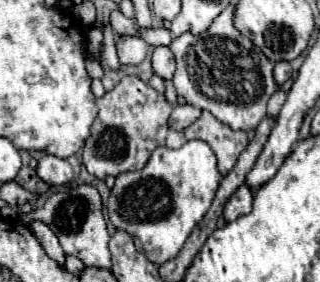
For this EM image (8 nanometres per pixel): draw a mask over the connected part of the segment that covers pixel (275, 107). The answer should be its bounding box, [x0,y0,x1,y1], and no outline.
[267,90,287,118]

